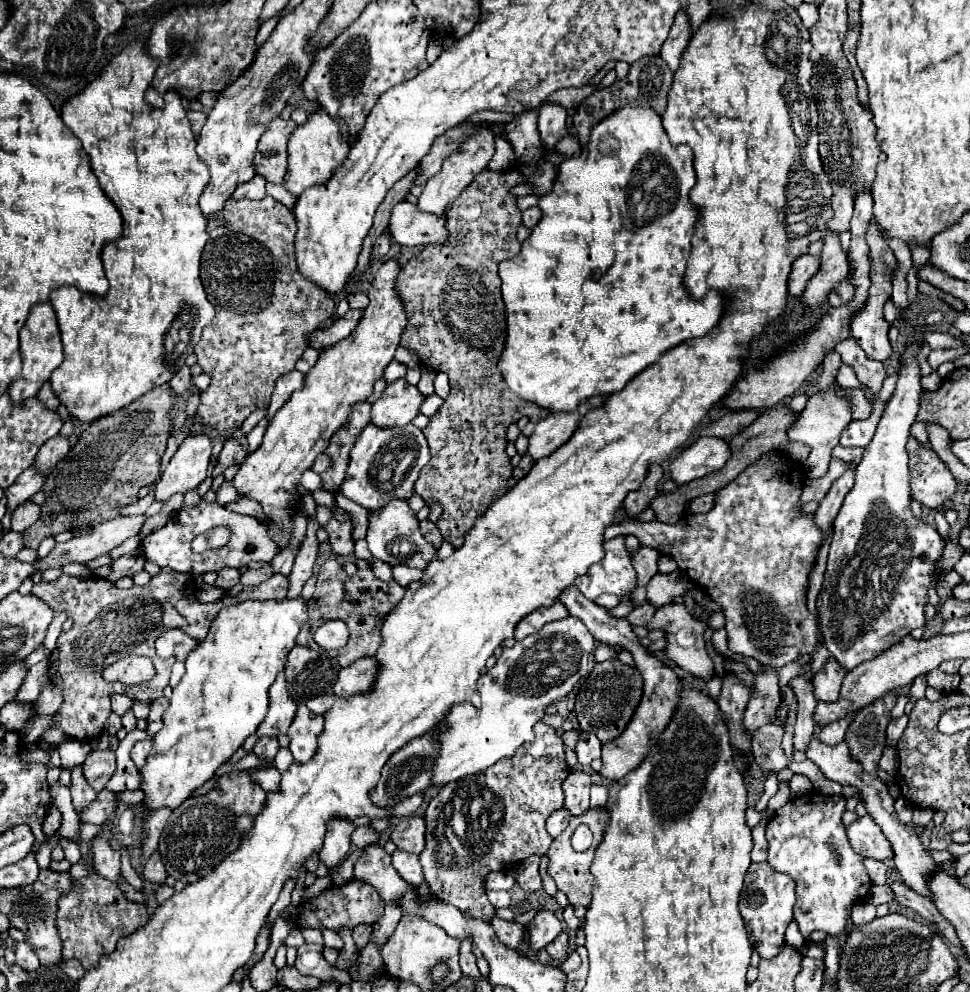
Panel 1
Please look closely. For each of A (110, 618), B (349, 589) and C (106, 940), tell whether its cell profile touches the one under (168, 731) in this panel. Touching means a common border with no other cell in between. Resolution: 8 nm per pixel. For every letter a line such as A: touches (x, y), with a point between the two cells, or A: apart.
A: touches (237, 604)
B: touches (303, 624)
C: apart

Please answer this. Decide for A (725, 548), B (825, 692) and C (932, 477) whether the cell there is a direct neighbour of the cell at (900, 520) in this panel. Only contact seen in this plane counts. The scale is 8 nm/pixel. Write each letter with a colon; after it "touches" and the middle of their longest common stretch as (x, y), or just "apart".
A: touches (820, 631)
B: touches (839, 663)
C: touches (908, 467)

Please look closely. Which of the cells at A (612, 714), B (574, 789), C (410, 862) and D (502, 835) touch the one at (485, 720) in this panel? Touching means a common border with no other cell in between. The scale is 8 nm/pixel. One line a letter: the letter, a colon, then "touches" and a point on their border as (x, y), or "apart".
A: touches (583, 679)
B: apart
C: apart
D: touches (498, 761)

